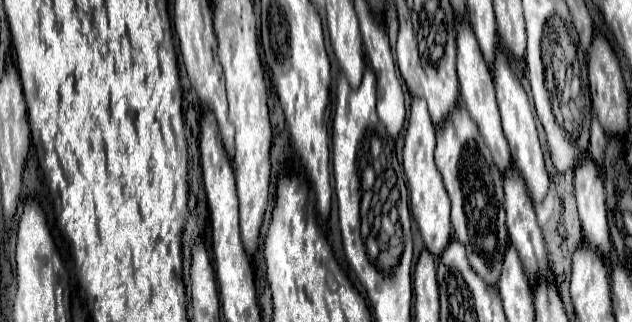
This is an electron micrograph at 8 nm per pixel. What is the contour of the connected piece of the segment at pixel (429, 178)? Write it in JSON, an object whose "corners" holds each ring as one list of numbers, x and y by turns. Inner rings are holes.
{"corners":[[414,98,410,106,410,120,408,120,408,132,404,138,404,172,410,188,410,210,412,216,418,222,418,228,422,232,426,248,434,254,434,258,440,258,444,252,444,246,448,246,452,236,452,224,450,224,450,198,446,194,442,174,438,172,434,164,434,146,436,146,436,132,428,114,428,106,422,98]]}

